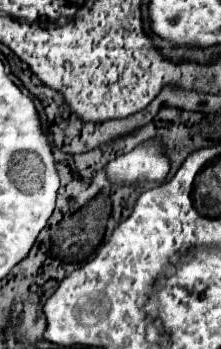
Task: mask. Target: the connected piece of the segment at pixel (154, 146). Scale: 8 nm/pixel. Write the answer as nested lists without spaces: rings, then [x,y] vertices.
[[[150,140],[140,144],[128,154],[118,156],[108,162],[108,178],[116,182],[138,182],[142,178],[156,178],[162,182],[168,172],[168,158],[158,140]]]

